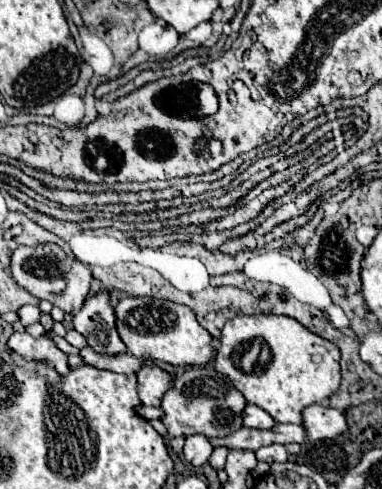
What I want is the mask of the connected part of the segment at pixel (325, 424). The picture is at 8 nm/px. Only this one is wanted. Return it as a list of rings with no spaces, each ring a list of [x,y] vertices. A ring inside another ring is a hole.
[[[313,404],[313,406],[307,406],[301,412],[301,416],[303,416],[305,436],[309,442],[335,438],[347,430],[345,414],[335,408],[325,408],[325,406]]]

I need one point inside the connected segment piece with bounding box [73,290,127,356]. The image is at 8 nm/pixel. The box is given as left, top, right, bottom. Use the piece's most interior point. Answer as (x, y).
(95, 320)

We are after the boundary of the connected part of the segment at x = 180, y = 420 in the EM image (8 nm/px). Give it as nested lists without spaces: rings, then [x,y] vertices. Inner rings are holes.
[[[189,368],[181,374],[165,392],[161,400],[161,422],[167,428],[167,438],[179,438],[189,434],[203,436],[227,436],[241,428],[241,412],[247,400],[233,388],[233,384],[221,376],[215,368]]]

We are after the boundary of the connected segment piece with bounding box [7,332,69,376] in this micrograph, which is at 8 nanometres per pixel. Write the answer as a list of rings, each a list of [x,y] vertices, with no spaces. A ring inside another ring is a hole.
[[[13,332],[13,336],[7,340],[7,348],[19,356],[25,356],[25,360],[37,360],[53,366],[61,376],[69,372],[67,356],[55,348],[55,344],[45,334],[35,338],[29,332]]]

